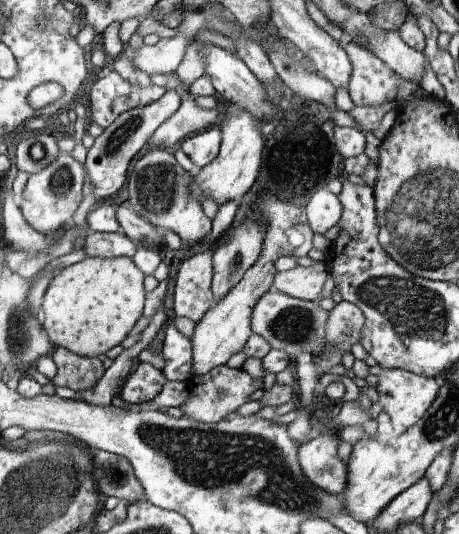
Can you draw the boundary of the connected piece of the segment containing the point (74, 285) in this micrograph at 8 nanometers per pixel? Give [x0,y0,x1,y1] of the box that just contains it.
[41,257,146,357]

